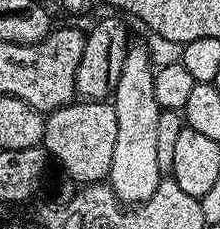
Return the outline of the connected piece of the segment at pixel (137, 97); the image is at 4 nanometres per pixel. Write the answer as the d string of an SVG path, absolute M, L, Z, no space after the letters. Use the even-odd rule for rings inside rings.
M130 46L124 57L120 81L116 81L112 96L116 109L116 145L112 152L108 186L114 190L114 196L123 205L148 201L148 197L156 193L164 178L164 172L156 161L156 125L160 121L160 108L156 101L155 70L155 64L150 64L150 55L144 48Z

